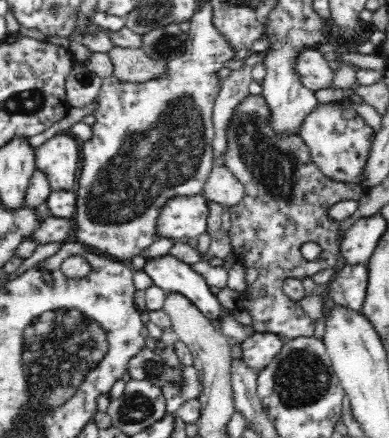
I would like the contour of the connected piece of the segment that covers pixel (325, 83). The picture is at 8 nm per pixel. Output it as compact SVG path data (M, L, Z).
M308 49L300 57L301 75L303 75L305 86L315 91L333 88L333 79L337 71L329 63L331 56L317 49Z

